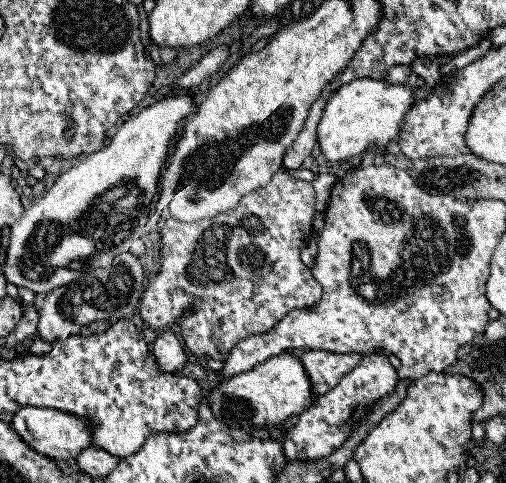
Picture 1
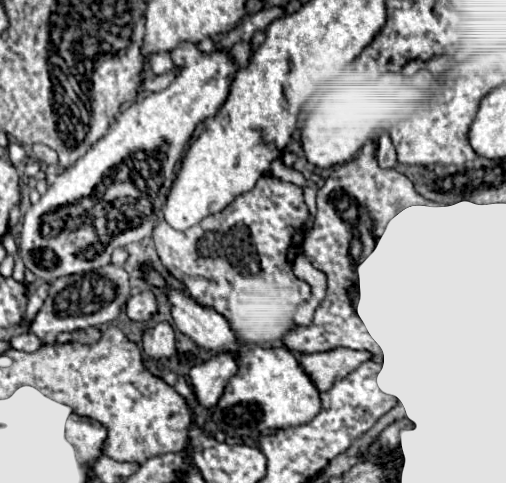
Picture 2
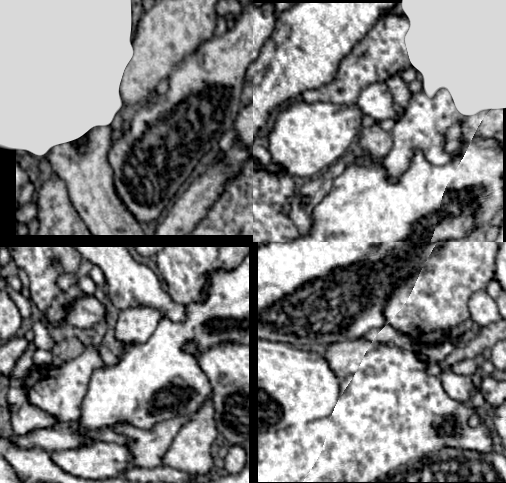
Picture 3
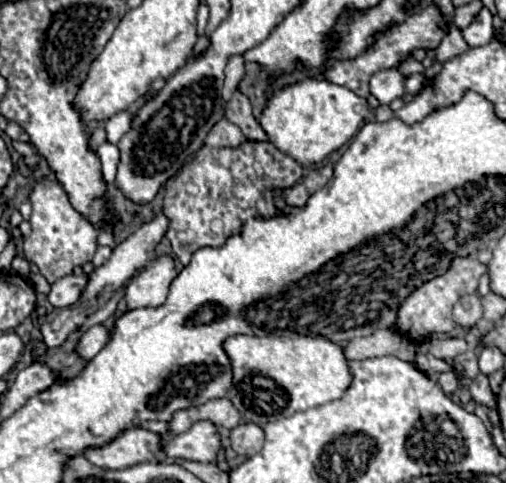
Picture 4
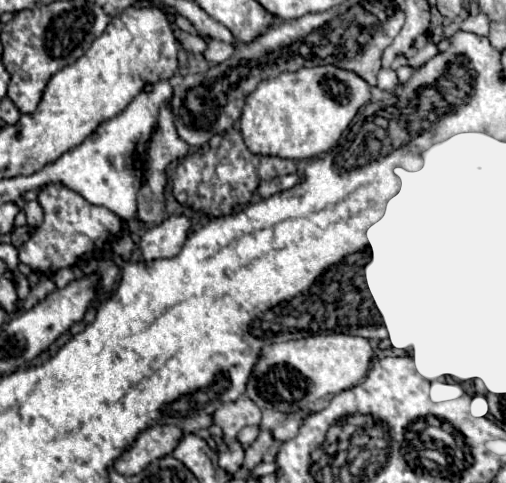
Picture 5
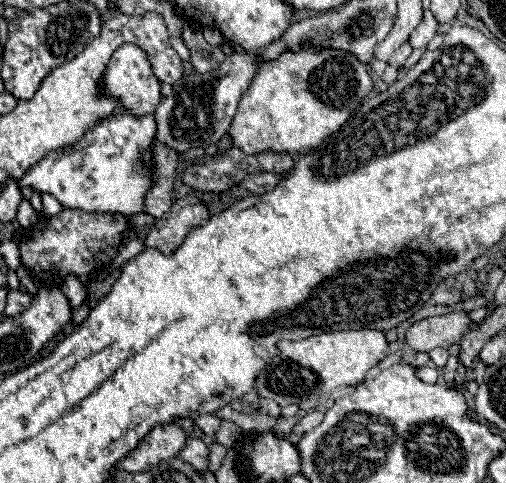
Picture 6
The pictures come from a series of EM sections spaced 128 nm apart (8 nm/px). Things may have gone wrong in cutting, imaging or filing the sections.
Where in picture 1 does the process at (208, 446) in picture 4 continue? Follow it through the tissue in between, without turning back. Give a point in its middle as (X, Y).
(430, 270)

